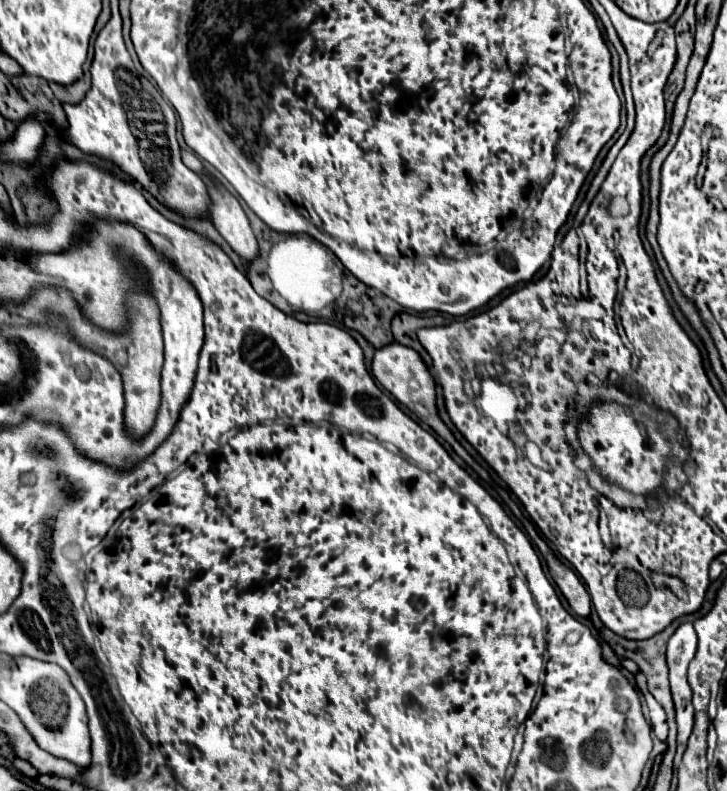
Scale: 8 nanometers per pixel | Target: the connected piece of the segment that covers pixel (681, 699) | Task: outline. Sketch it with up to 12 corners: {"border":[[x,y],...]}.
{"border":[[691,622],[667,644],[671,694],[677,710],[675,772],[693,728],[687,666],[697,650]]}

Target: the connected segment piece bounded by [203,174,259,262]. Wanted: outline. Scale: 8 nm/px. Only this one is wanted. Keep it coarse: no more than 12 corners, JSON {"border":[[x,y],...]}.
{"border":[[203,174],[211,222],[245,260],[259,258],[259,242],[237,202]]}

